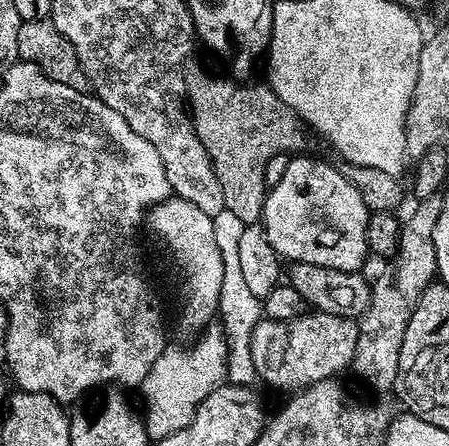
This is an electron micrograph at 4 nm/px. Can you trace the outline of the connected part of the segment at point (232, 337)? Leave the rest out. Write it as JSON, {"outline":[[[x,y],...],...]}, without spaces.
{"outline":[[[223,209],[212,218],[215,227],[215,245],[222,255],[223,277],[219,291],[218,323],[226,337],[227,347],[227,382],[236,386],[253,386],[257,382],[254,362],[252,362],[251,337],[255,325],[263,318],[261,298],[251,294],[247,282],[243,281],[243,272],[239,267],[239,238],[244,224],[232,211]]]}

